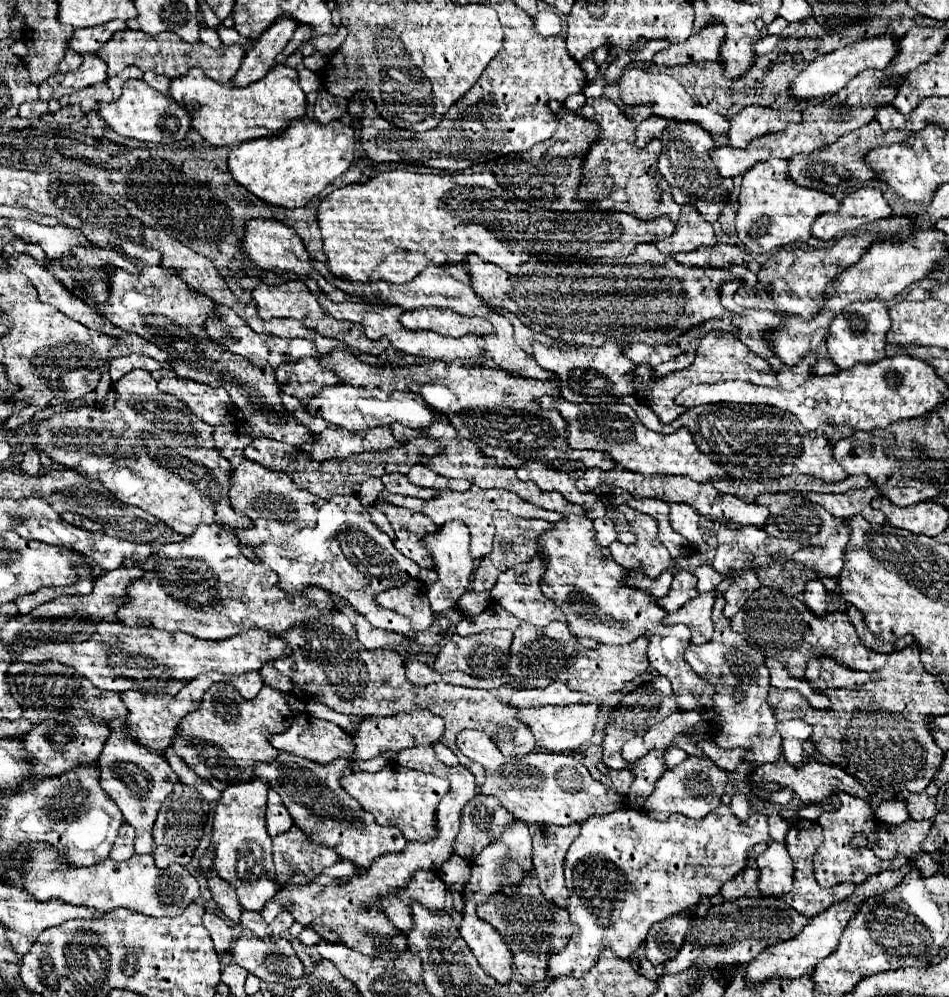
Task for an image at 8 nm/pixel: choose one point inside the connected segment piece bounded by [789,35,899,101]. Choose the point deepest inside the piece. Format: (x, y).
(825, 75)

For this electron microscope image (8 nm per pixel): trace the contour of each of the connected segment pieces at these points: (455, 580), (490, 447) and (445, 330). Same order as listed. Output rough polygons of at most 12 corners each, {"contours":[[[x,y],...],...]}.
{"contours":[[[443,525],[423,545],[439,581],[427,589],[433,613],[445,613],[469,591],[475,559],[469,529]],[[333,351],[345,385],[419,393],[503,467],[565,453],[537,405],[553,381],[487,365],[371,367]],[[411,309],[407,329],[439,335],[493,335],[487,319],[461,317],[449,309]]]}

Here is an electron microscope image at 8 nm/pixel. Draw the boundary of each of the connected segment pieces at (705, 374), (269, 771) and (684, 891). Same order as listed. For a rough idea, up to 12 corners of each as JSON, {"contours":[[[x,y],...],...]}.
{"contours":[[[711,331],[689,369],[653,381],[651,409],[689,385],[729,379],[777,387],[775,369],[733,333]],[[291,753],[253,773],[281,795],[311,843],[363,873],[401,853],[397,827],[337,789],[349,759]],[[759,811],[589,817],[565,857],[567,947],[629,959],[769,841]]]}

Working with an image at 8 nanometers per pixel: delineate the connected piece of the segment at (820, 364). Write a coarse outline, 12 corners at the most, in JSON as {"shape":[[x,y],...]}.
{"shape":[[819,359],[809,367],[811,375],[839,373],[829,359]]}

